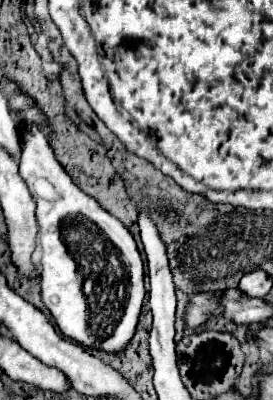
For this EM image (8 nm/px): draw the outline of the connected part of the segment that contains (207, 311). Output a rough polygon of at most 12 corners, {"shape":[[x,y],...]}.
{"shape":[[218,292],[190,298],[186,324],[198,328],[210,314],[220,316]]}

